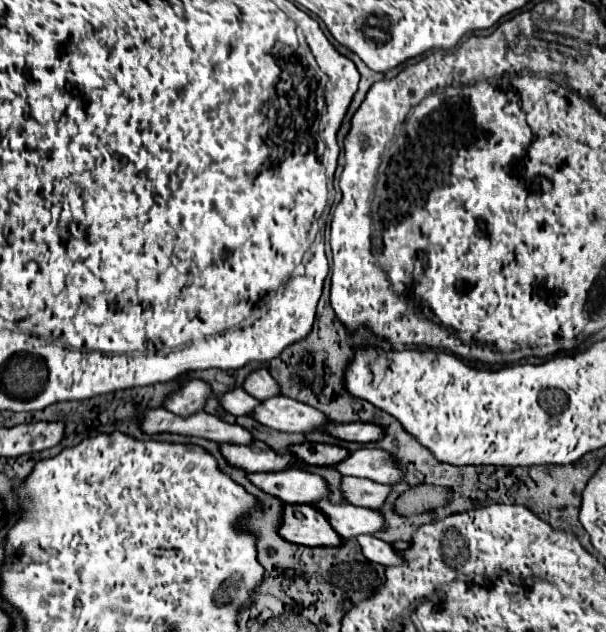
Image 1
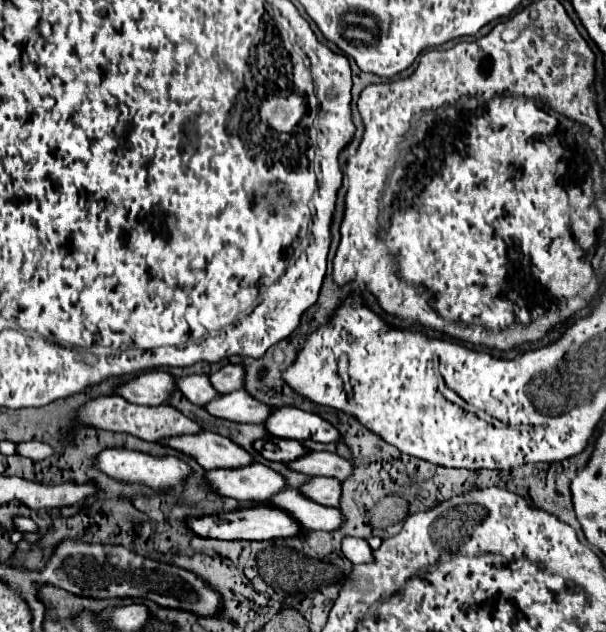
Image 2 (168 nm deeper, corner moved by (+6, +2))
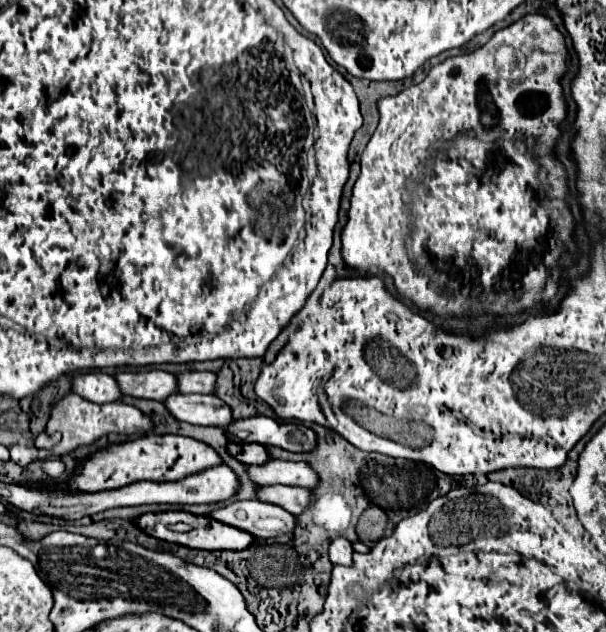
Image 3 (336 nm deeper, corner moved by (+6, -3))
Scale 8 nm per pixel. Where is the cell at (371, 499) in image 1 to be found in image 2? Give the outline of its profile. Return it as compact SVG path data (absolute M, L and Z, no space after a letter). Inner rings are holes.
M311 478L307 480L301 488L301 494L307 494L307 498L311 498L313 502L319 502L323 506L339 506L339 498L341 498L341 482L335 478Z

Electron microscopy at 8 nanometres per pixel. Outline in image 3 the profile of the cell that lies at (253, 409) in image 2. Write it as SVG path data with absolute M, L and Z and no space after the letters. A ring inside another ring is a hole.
M171 395L165 407L179 421L193 425L213 425L227 427L233 423L231 407L217 395Z

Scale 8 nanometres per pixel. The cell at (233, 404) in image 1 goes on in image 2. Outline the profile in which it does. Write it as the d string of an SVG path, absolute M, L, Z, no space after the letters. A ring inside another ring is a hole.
M205 374L175 378L175 388L179 392L183 392L183 396L197 406L205 406L207 402L211 402L217 396L217 392L213 390L213 386L209 384L209 378Z

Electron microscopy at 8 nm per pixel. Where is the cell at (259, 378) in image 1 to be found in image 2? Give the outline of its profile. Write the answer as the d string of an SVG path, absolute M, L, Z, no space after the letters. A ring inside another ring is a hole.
M227 364L223 368L219 368L215 374L209 376L211 386L215 386L215 390L219 390L219 394L229 394L233 390L243 388L243 366L233 366Z

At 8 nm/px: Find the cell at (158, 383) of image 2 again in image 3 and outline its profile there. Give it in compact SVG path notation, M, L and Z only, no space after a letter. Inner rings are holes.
M87 373L73 379L73 393L83 395L95 403L117 403L123 401L123 391L115 377L105 373Z

